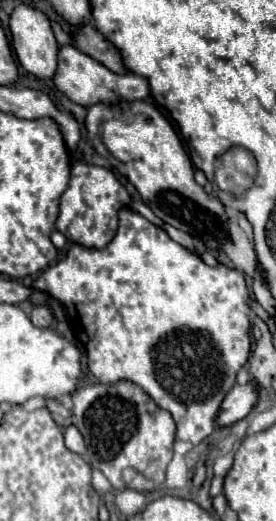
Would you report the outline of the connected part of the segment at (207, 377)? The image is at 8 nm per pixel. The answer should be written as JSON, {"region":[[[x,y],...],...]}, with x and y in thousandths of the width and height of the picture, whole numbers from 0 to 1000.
{"region":[[[435,399],[428,407],[428,441],[406,464],[377,476],[312,476],[290,468],[254,468],[254,480],[239,488],[239,499],[203,503],[196,511],[167,514],[138,537],[123,541],[123,553],[145,560],[174,560],[203,576],[217,576],[239,587],[239,607],[254,614],[254,630],[268,633],[275,649],[312,664],[319,676],[319,706],[326,714],[370,733],[370,737],[428,737],[435,729],[471,729],[500,737],[580,783],[609,787],[638,810],[638,841],[681,845],[703,852],[725,852],[746,837],[768,833],[783,818],[783,795],[790,783],[826,756],[826,749],[848,741],[848,726],[870,702],[891,699],[906,683],[906,560],[891,549],[884,530],[862,518],[797,511],[746,511],[710,488],[674,480],[667,472],[638,468],[587,438],[536,426],[522,415],[471,399]]]}

